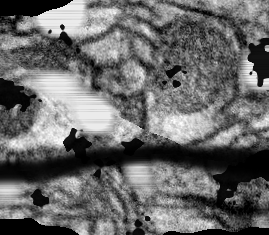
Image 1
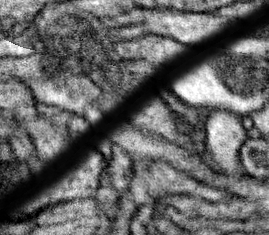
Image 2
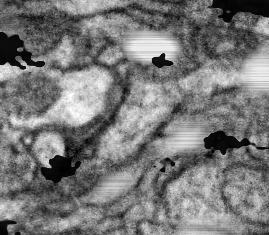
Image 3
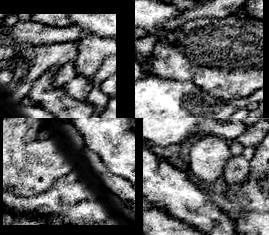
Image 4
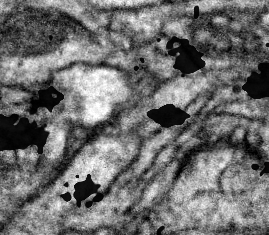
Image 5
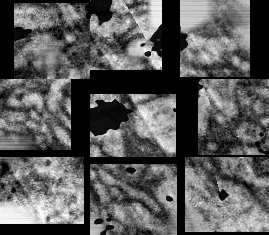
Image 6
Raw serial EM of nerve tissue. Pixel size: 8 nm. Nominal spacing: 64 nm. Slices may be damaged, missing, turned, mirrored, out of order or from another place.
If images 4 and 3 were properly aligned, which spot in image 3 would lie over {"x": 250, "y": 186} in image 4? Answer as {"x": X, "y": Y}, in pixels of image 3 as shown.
{"x": 12, "y": 175}

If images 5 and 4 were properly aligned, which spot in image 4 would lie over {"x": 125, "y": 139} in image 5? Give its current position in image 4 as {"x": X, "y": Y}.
{"x": 116, "y": 150}

